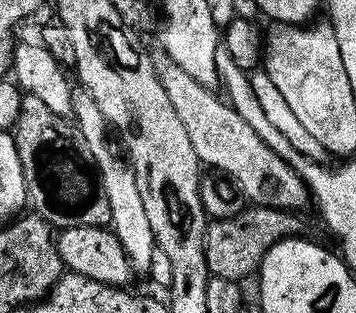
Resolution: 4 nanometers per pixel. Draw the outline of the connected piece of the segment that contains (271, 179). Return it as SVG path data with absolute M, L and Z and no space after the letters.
M161 52L153 55L156 76L176 108L176 116L184 123L188 140L196 148L199 163L215 166L223 170L225 177L233 182L242 193L243 199L255 206L274 206L278 210L301 211L301 206L308 202L307 186L297 171L276 154L252 130L251 125L234 111L223 99L218 99L214 92L200 85L184 68L180 68L167 54Z

